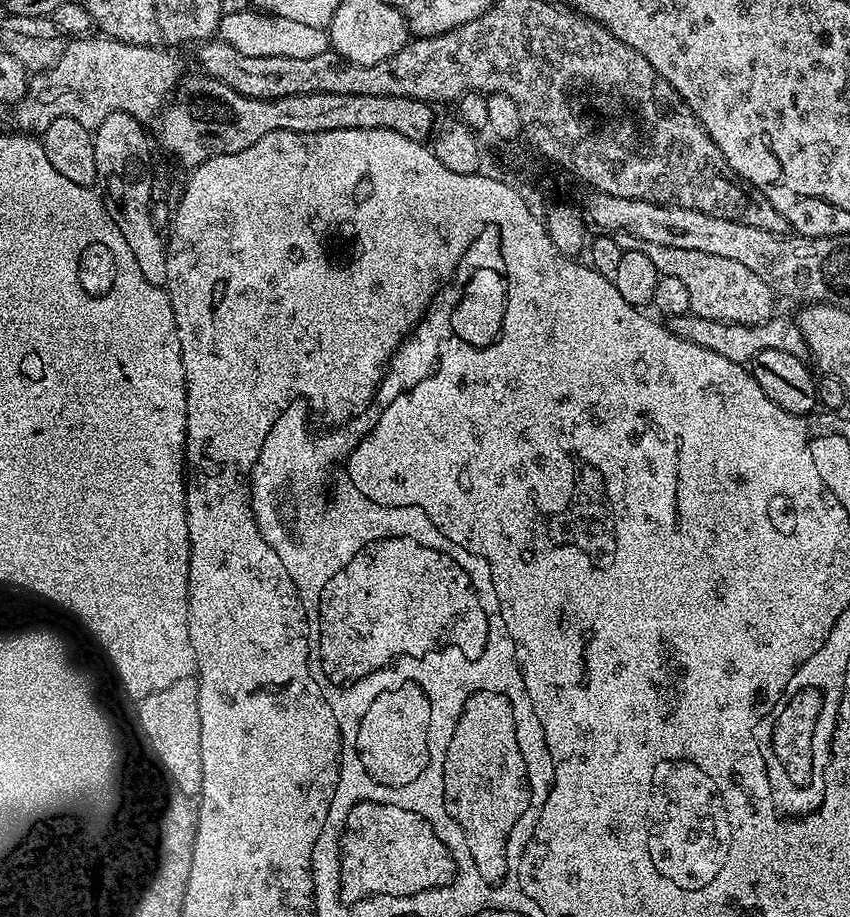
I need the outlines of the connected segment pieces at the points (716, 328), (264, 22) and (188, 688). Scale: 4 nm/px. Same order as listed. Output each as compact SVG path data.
M688 313L669 317L668 327L680 338L694 342L695 345L702 346L703 349L714 351L714 354L719 354L722 358L743 365L751 363L753 357L762 350L781 350L788 354L794 354L800 359L809 353L799 323L793 317L790 319L780 316L780 314L774 314L764 323L751 325L718 322L716 319L706 319Z
M249 10L242 14L224 14L220 18L220 30L218 36L219 39L225 40L226 43L234 45L242 54L250 54L254 58L318 58L319 56L325 55L330 48L330 41L325 29L319 28L318 26L306 26L303 22L294 22L291 18L282 18L281 16L274 16L259 10Z
M195 675L182 678L178 682L174 682L174 686L166 686L166 690L158 690L157 692L147 693L143 697L144 700L138 707L138 719L140 721L140 729L144 731L144 736L148 739L148 744L152 748L152 753L156 755L156 759L160 761L160 767L168 773L175 788L178 789L183 796L196 798L200 795L200 787L202 786L202 754L200 753L200 723L198 722L198 702L196 695L198 694L199 679Z

